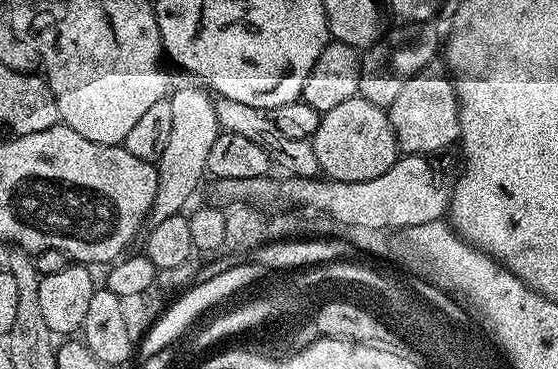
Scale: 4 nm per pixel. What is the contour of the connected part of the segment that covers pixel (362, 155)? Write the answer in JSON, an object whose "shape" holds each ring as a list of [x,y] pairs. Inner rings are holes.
{"shape":[[[361,95],[322,113],[317,134],[310,141],[317,154],[320,173],[326,179],[341,182],[369,182],[369,178],[381,178],[401,156],[386,111]]]}

